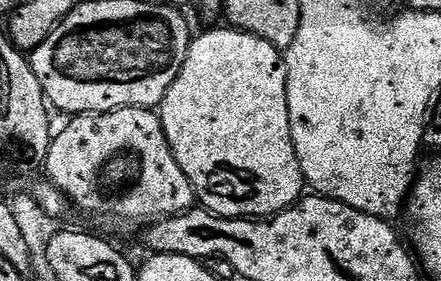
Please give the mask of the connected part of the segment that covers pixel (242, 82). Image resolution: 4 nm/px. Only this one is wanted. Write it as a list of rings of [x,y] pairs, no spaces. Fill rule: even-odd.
[[[212,28],[193,39],[188,57],[158,109],[166,142],[192,183],[197,201],[216,216],[271,218],[301,199],[306,181],[290,134],[286,66],[281,49],[237,28]]]

